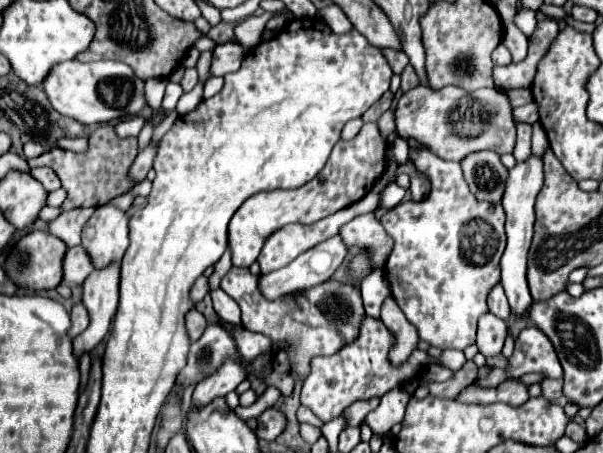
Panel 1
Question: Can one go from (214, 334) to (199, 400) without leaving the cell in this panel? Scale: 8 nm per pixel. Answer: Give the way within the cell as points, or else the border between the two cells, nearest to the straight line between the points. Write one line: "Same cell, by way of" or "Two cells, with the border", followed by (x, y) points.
Two cells, with the border (194, 385), (202, 382), (208, 374), (218, 370), (225, 359), (231, 358), (242, 362)

